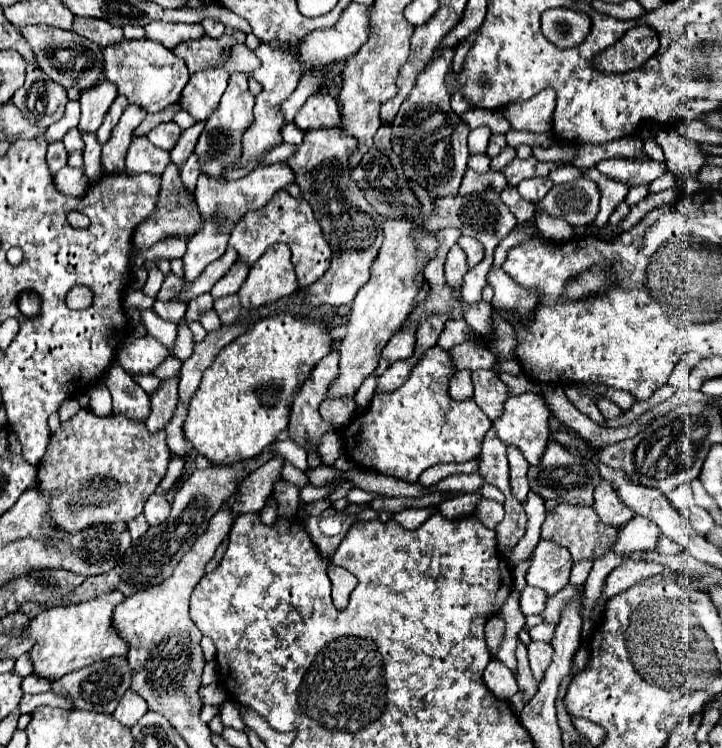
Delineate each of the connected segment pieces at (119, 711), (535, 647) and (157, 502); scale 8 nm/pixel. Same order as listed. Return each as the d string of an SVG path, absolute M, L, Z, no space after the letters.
M128 690L122 700L118 702L116 710L112 712L112 718L118 720L120 724L124 724L126 728L132 728L144 714L148 712L146 708L146 702L132 690Z
M530 640L530 644L528 644L528 658L530 658L532 674L534 674L534 678L536 678L538 684L542 684L542 680L544 680L544 672L546 672L546 668L548 668L552 656L554 656L554 648L552 648L552 644Z
M154 492L148 500L146 500L146 506L144 506L144 516L148 520L150 526L158 526L162 524L170 514L170 504L168 500L164 498L164 494L160 492Z

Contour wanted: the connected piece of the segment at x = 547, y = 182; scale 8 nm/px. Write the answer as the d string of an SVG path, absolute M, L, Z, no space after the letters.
M528 178L528 180L522 180L518 184L520 196L524 200L530 200L532 204L542 200L548 194L550 188L552 188L552 180L550 178Z

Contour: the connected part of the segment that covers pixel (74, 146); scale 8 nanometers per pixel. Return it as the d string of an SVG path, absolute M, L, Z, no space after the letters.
M76 128L68 130L62 142L64 142L64 146L66 146L66 150L68 150L68 152L72 152L72 150L82 150L82 148L84 148L84 142L82 142L80 132L78 132Z

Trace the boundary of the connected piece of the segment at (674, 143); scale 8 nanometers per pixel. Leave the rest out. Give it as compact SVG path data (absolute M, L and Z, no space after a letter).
M660 130L656 134L656 142L666 154L667 171L677 177L696 173L697 167L705 162L706 154L696 148L696 142L676 130Z

